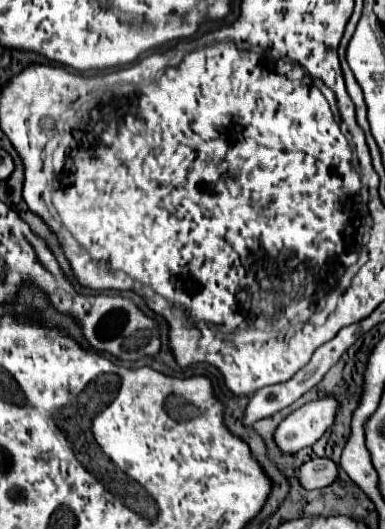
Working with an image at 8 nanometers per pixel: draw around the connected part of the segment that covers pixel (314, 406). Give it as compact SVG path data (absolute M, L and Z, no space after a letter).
M326 394L318 400L304 404L284 418L276 430L276 442L282 452L294 454L312 446L336 420L340 400L334 394Z

